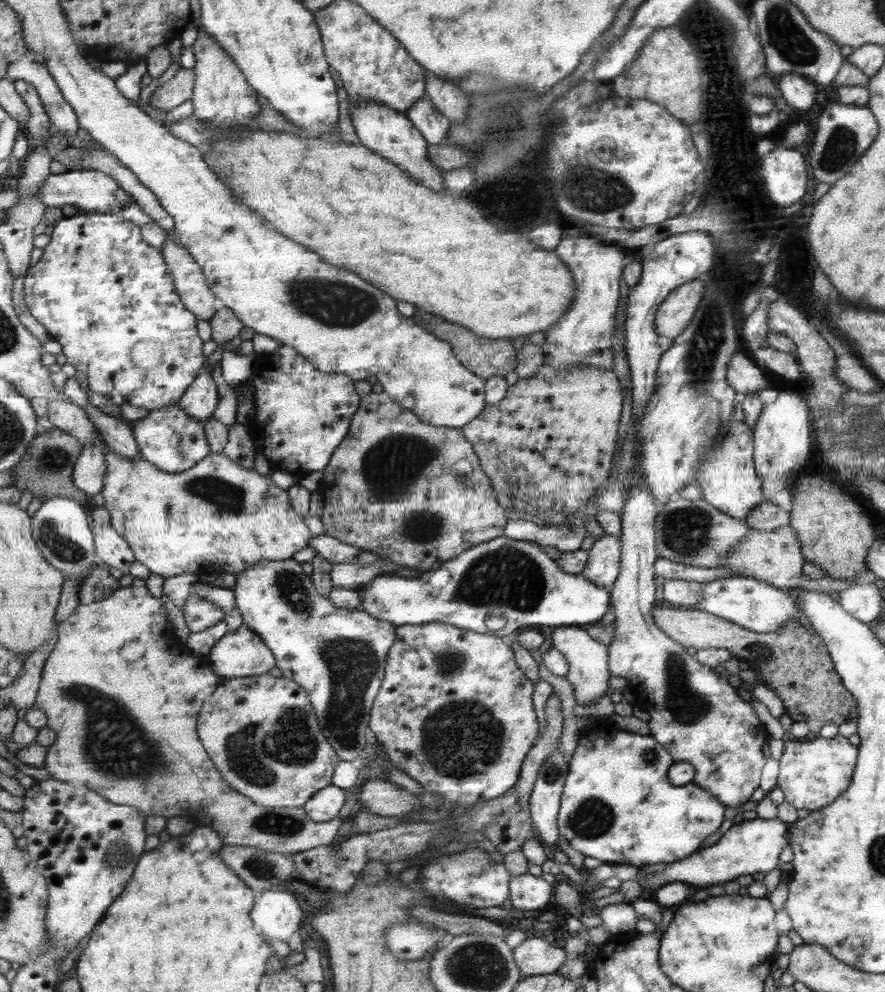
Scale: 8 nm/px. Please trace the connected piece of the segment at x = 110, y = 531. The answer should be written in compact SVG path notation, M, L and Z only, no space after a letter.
M105 506L93 507L92 525L101 563L126 572L128 566L136 561L136 556L126 537L113 525L113 513L110 509Z

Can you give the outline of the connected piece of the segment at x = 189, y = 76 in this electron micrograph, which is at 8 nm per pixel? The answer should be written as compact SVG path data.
M179 68L173 77L150 96L150 106L166 114L170 109L190 100L194 88L193 69Z

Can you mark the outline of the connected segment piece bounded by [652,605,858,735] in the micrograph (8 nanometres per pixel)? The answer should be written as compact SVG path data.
M659 606L652 610L653 619L660 625L666 636L672 637L683 647L696 648L722 648L729 650L739 660L747 661L750 668L758 673L760 681L770 690L774 691L786 710L787 716L795 722L807 724L809 732L818 735L818 732L827 722L837 726L850 720L849 714L853 707L858 706L857 698L846 689L837 672L836 665L830 656L828 646L819 635L812 635L798 620L791 620L776 632L754 632L752 629L742 628L733 621L724 620L722 617L714 616L714 613L702 611L698 608L678 608L677 606Z

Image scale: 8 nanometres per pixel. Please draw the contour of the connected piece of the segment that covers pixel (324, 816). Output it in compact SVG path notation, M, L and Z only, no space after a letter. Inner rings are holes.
M330 785L318 791L312 799L304 803L302 808L308 814L310 820L317 822L327 822L338 816L340 810L347 801L346 790Z

